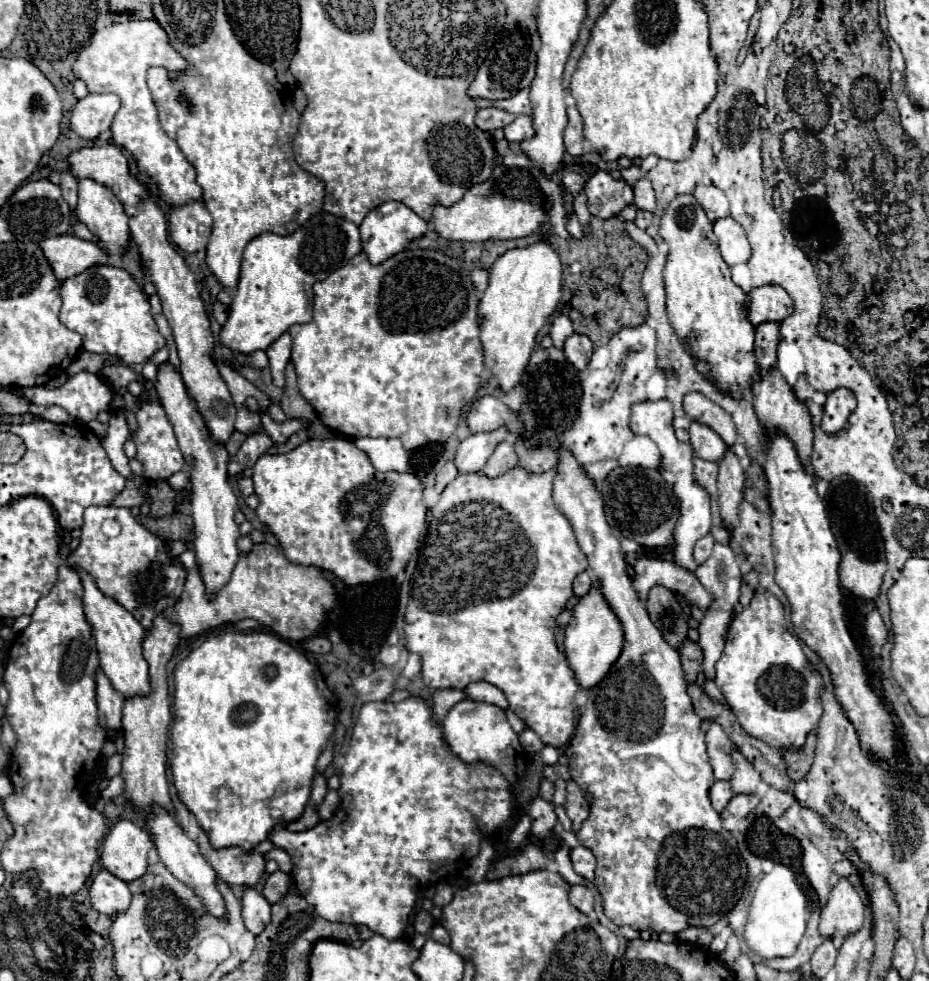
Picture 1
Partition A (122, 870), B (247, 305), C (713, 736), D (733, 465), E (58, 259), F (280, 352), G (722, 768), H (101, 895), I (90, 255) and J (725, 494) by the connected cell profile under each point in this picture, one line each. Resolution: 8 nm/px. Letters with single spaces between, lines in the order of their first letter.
A
B
C G
D J
E I
F
H

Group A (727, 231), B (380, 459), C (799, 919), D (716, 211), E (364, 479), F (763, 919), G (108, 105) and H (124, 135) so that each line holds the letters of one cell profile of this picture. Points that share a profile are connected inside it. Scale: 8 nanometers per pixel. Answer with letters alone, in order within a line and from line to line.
A
B
C F
D
E
G
H

